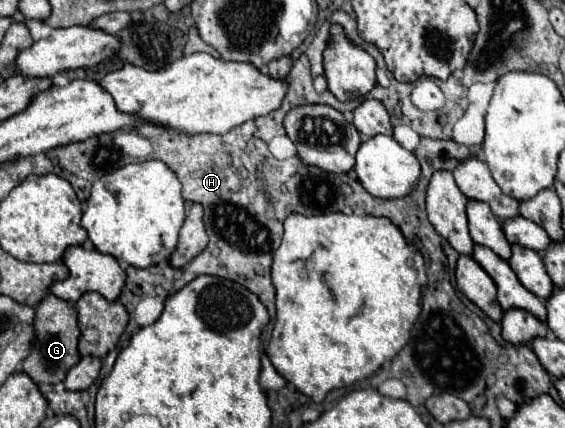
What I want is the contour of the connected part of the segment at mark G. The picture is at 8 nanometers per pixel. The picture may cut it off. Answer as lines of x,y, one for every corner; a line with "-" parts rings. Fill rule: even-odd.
47,295
37,307
37,317
35,317
35,341
29,357
23,361
23,371
37,383
59,383
65,379
67,371
79,363
81,355
77,351
77,341
79,341
79,327
77,327
77,311
75,307
59,299
55,295

